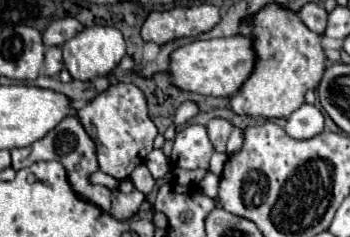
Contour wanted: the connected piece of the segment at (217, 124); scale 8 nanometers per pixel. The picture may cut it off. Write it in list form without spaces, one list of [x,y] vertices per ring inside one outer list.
[[[215,117],[207,123],[207,131],[209,131],[209,139],[215,147],[215,151],[219,153],[225,153],[225,143],[233,131],[233,125],[227,121],[227,119],[221,119],[221,117]]]

